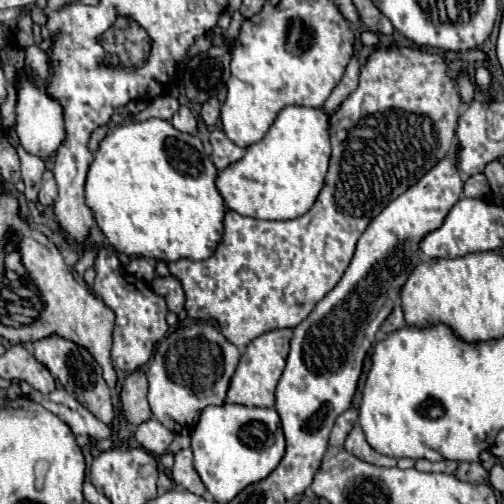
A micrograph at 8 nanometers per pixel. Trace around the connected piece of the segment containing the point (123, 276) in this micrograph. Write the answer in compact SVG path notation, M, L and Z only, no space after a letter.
M92 246L92 250L96 252L96 262L94 262L94 270L96 270L96 280L94 280L94 292L98 286L98 296L106 302L108 308L114 310L116 314L116 328L114 328L114 346L112 346L112 362L116 368L124 370L124 372L134 372L138 368L142 368L150 356L154 354L154 348L158 344L160 338L164 338L164 334L168 332L168 324L166 324L166 302L164 298L160 298L158 294L154 294L142 280L130 276L116 252L112 254L108 248L104 246Z

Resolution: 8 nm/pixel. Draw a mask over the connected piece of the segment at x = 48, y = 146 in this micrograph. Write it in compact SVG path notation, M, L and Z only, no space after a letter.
M26 78L26 82L18 84L18 100L16 100L16 134L20 138L20 144L26 148L26 152L30 152L32 156L38 156L42 160L46 160L48 156L52 156L58 146L64 140L64 122L62 122L62 106L52 100L46 92L38 90L34 86L34 82L30 78Z

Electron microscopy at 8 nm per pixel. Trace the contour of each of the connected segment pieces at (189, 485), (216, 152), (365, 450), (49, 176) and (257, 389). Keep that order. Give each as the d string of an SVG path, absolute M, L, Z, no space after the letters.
M188 448L188 450L180 450L180 452L174 454L172 480L174 480L180 488L184 488L184 490L188 490L188 492L192 492L192 494L196 494L196 496L204 496L206 488L204 488L204 484L202 484L202 480L200 480L200 476L198 476L198 472L194 470L192 450L190 450L190 448Z
M212 130L210 144L212 144L212 162L218 170L224 170L224 166L230 166L232 162L238 162L244 156L244 150L232 144L222 130Z
M356 424L356 426L352 428L352 432L348 434L348 438L346 438L346 442L344 442L344 448L346 448L348 452L352 452L354 456L358 456L360 460L368 462L368 464L374 464L374 466L396 466L396 460L394 460L394 458L376 452L376 450L366 442L364 432L362 432L362 428L360 428L358 424Z
M50 170L44 172L44 178L42 178L42 188L40 188L40 194L38 194L38 202L44 204L44 206L50 206L56 198L58 190L56 190L56 180L54 180L54 174Z
M272 330L266 332L262 336L258 336L256 340L252 340L246 348L246 352L240 358L240 364L232 376L230 388L228 388L228 396L226 402L228 404L242 404L242 406L274 406L274 392L276 392L276 384L282 376L284 364L286 364L286 356L288 356L288 348L290 348L290 338L292 338L292 330Z

